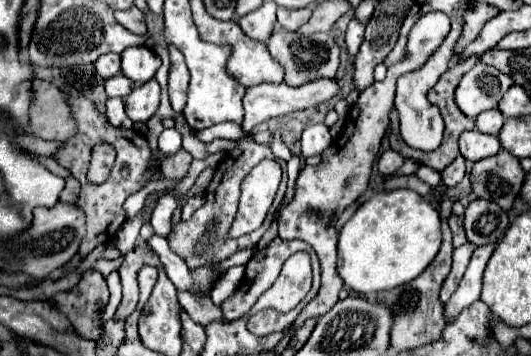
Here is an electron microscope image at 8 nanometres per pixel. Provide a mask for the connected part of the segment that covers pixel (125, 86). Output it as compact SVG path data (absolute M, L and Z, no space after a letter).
M117 74L117 76L109 78L109 80L105 80L105 90L107 90L109 98L115 98L115 96L125 98L133 90L133 86L135 84L127 76L123 76L123 74Z

